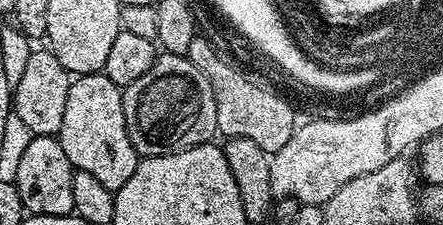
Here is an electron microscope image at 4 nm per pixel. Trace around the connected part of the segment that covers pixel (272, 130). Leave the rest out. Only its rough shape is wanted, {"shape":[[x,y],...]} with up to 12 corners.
{"shape":[[200,34],[187,58],[210,78],[216,131],[269,154],[298,127],[296,108],[248,83]]}

